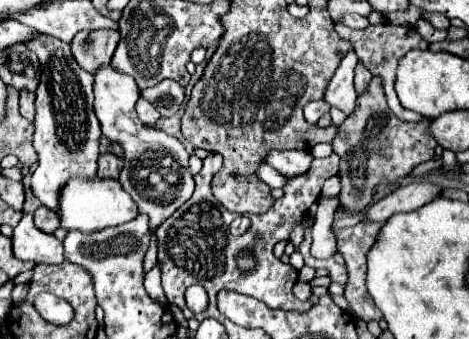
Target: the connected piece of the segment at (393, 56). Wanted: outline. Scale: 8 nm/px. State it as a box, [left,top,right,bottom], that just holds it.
[335,23,427,121]

